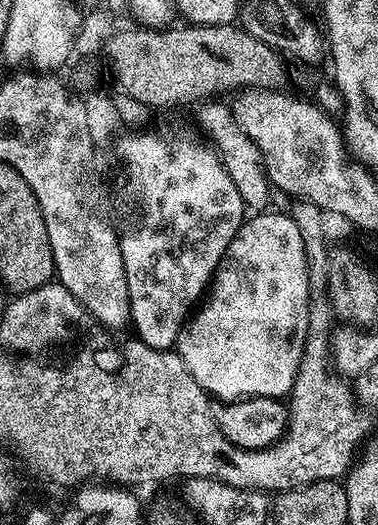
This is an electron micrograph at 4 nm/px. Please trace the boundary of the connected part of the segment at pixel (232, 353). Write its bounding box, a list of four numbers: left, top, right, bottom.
[176,209,308,400]

